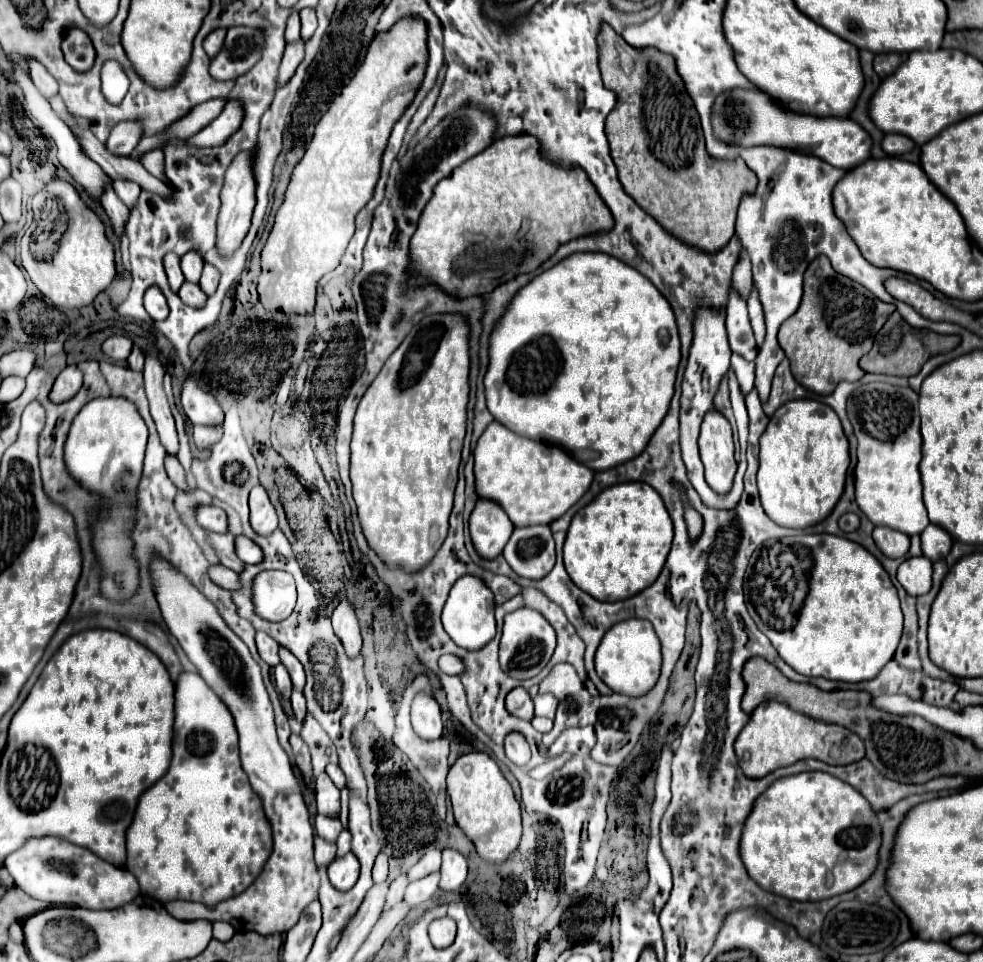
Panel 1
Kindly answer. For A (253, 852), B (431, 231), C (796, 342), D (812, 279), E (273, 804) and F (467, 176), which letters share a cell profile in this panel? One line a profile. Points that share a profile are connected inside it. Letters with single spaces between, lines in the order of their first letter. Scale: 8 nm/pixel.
A
B F
C D
E

